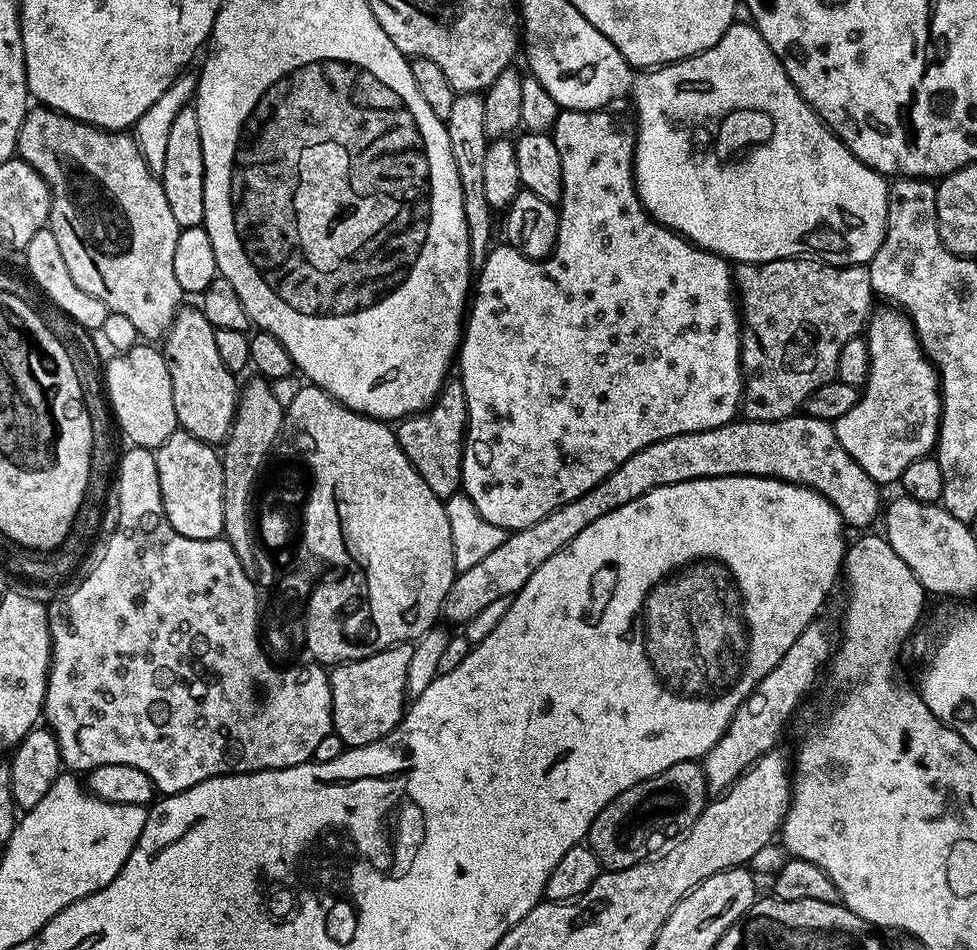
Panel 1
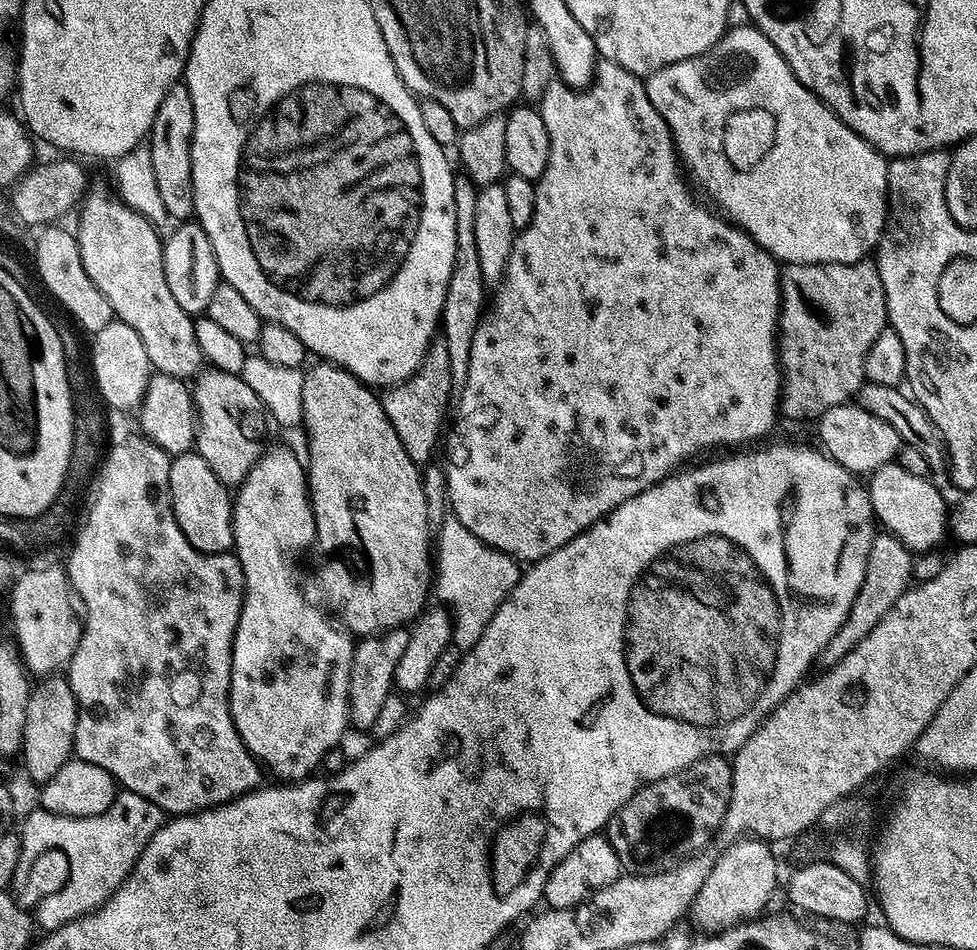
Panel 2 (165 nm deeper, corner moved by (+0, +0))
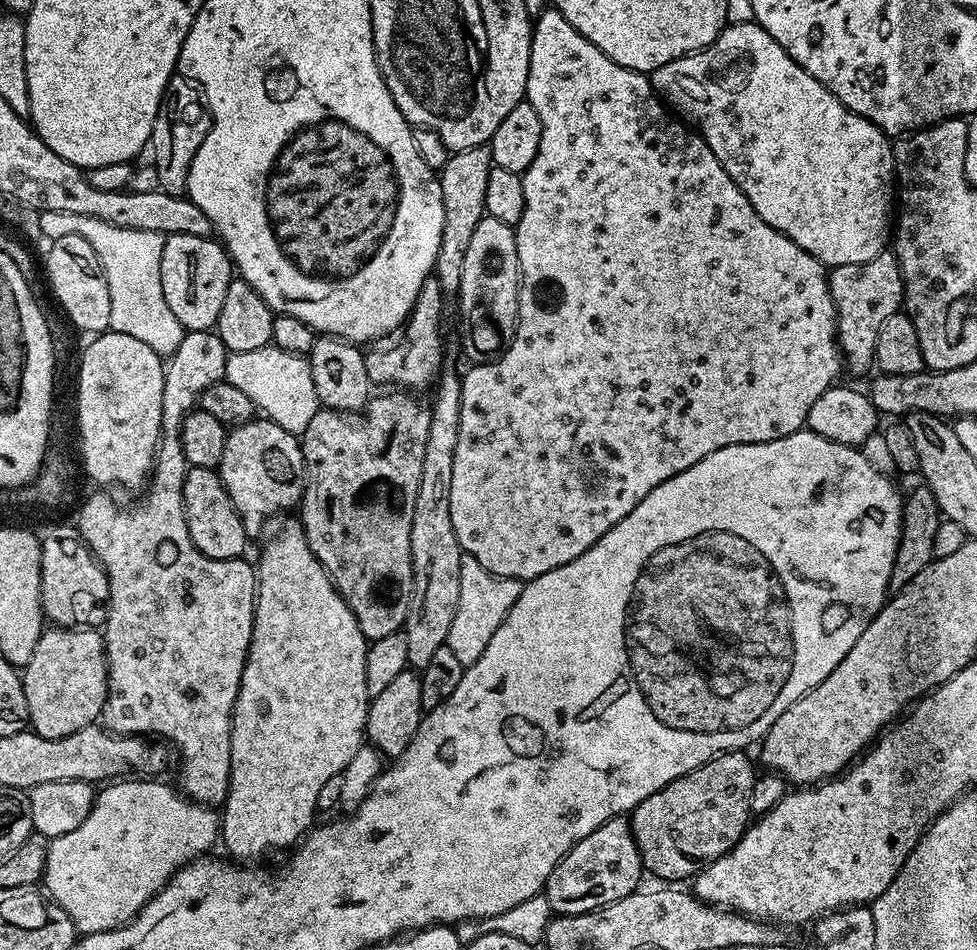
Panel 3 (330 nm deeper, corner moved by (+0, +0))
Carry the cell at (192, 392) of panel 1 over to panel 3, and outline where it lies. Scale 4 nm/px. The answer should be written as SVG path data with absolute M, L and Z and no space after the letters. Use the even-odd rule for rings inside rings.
M253 418L245 424L235 425L225 435L218 471L222 486L226 494L230 494L236 513L248 526L262 523L275 512L284 512L287 508L295 509L304 496L304 455L300 449L300 441L293 433L267 418Z

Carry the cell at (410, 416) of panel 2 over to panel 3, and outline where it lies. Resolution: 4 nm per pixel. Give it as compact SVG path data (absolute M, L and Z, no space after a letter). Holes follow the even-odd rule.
M429 278L426 282L422 282L422 290L414 302L412 312L399 331L391 338L375 341L364 352L368 379L373 385L384 384L380 386L391 386L396 390L420 390L416 388L431 389L433 387L436 377L440 375L440 365L446 360L444 346L440 338L440 327L444 324L444 299L446 299L446 293L441 288L439 280Z

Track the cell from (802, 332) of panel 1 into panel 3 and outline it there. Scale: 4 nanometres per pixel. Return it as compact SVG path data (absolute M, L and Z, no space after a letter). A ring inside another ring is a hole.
M895 251L880 252L870 262L835 265L828 272L828 285L836 304L836 339L843 367L856 376L867 377L874 368L878 329L890 314L901 311L904 302L904 279Z

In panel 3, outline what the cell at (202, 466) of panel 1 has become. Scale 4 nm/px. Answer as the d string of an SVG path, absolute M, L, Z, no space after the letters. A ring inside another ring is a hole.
M189 467L184 479L184 517L194 546L206 558L235 560L245 555L244 547L248 544L248 536L244 533L246 525L236 513L230 494L226 494L217 469Z

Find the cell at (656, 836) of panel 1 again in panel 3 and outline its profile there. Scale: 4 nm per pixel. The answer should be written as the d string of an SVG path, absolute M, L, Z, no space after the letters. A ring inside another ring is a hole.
M733 750L731 752L722 752L722 753L720 753L720 755L714 757L713 760L706 761L706 763L703 764L702 766L698 766L694 770L690 770L689 772L687 772L686 774L682 774L678 778L674 778L674 782L670 782L666 786L662 786L662 790L658 790L654 794L650 794L650 798L646 798L636 808L632 809L632 811L630 813L630 823L632 826L632 837L634 838L634 842L638 846L638 854L640 855L640 862L641 862L643 871L645 873L647 873L647 875L649 872L650 875L657 876L657 878L660 879L657 881L660 881L660 882L676 882L676 881L672 881L672 880L684 880L687 878L687 876L688 876L688 879L695 877L696 873L703 870L707 864L712 864L718 858L722 858L723 856L727 856L728 851L731 850L731 848L737 842L739 842L739 840L742 838L742 834L744 833L744 831L746 831L748 829L748 825L750 823L750 817L752 816L752 812L751 812L751 808L750 808L750 796L751 796L751 791L754 790L754 784L755 784L757 777L758 777L758 770L756 770L757 765L754 763L754 760L753 760L754 765L752 765L752 760L750 757L747 756L748 754L749 753L747 751L744 751L744 750Z

